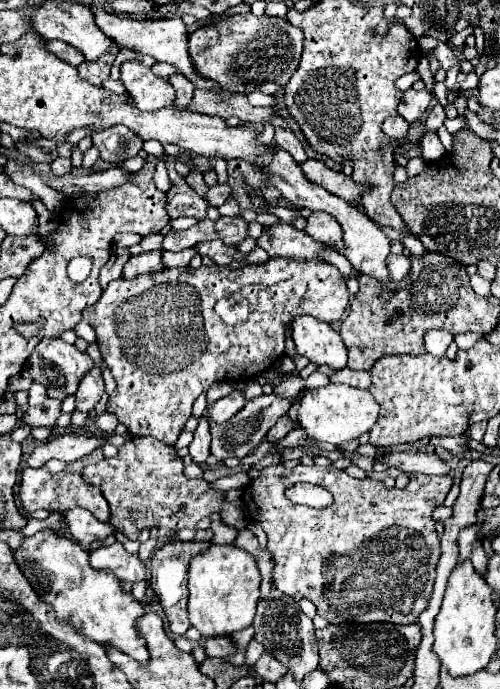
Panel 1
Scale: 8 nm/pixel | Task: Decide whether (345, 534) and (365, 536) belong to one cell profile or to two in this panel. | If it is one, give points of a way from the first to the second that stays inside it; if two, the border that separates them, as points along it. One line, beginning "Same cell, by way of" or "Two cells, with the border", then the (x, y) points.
Same cell, by way of (356, 527)

